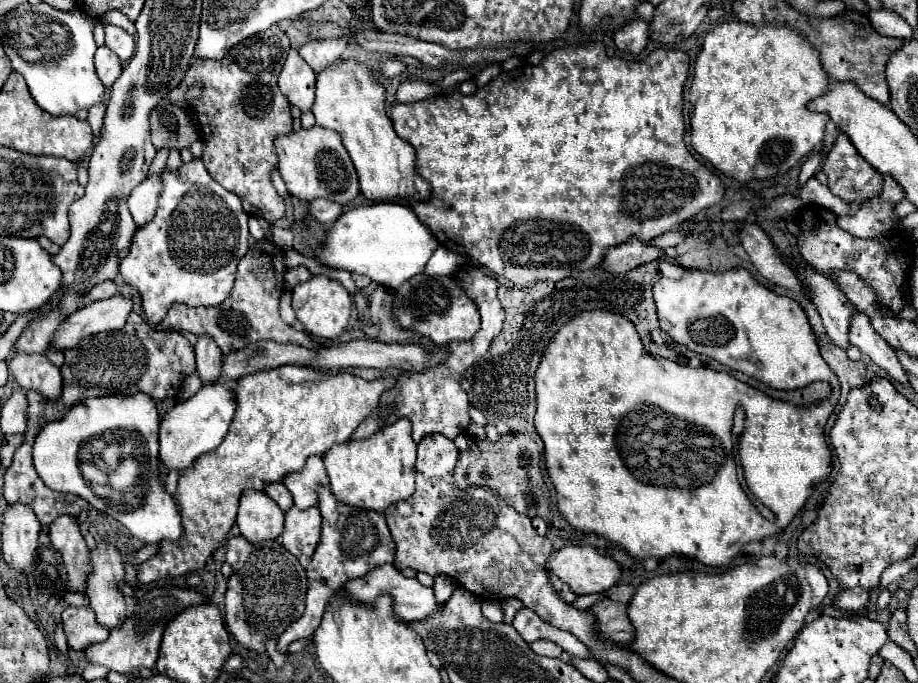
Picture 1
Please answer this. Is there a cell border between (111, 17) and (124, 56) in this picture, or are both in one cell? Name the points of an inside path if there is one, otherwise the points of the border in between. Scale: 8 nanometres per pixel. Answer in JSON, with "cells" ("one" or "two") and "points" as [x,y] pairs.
{"cells":"two","points":[[106,25],[112,24],[113,26],[118,26],[122,31],[125,31],[127,32],[127,34],[130,34],[131,36],[135,37]]}

